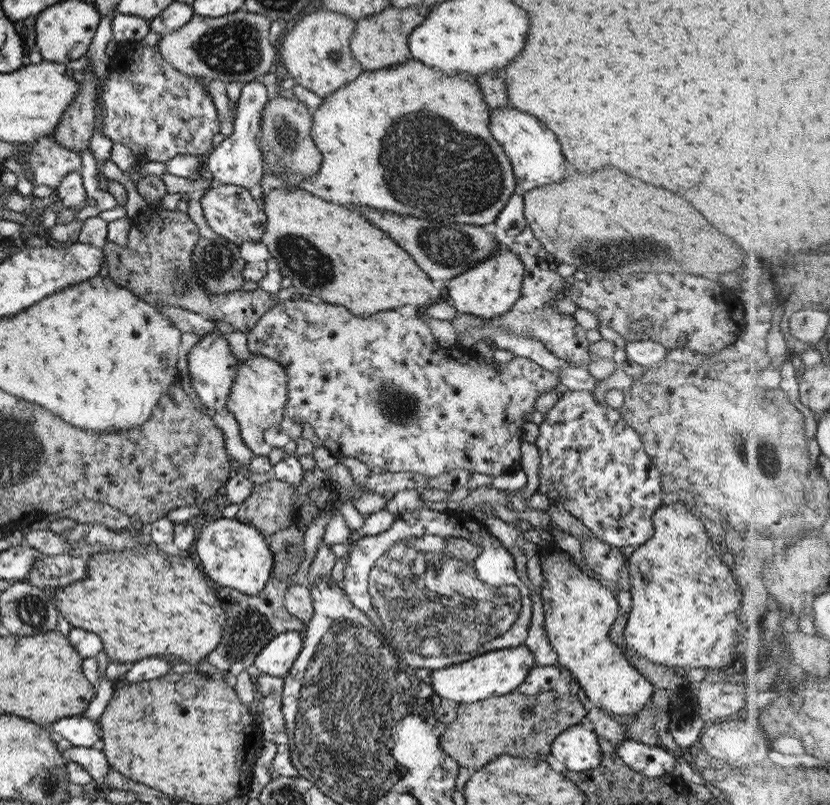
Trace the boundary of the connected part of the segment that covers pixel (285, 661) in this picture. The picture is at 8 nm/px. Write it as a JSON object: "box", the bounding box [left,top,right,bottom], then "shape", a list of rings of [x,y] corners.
{"box":[253,631,301,678],"shape":[[[298,631],[281,632],[261,648],[253,664],[260,673],[283,678],[293,664],[301,643]]]}

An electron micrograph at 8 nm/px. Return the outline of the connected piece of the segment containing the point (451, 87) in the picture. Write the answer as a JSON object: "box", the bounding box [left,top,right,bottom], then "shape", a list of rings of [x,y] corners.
{"box":[297,58,514,227],"shape":[[[413,58],[402,62],[401,64],[396,64],[390,67],[385,67],[379,70],[372,71],[361,71],[359,76],[356,76],[351,82],[351,84],[345,84],[345,86],[341,86],[341,88],[337,88],[333,94],[329,94],[324,96],[321,99],[321,103],[317,107],[317,109],[312,114],[312,123],[310,128],[310,138],[314,142],[314,145],[320,152],[322,156],[322,165],[317,171],[317,175],[313,175],[311,178],[307,178],[307,180],[299,181],[297,184],[297,188],[303,189],[313,196],[320,198],[321,200],[326,200],[327,202],[331,202],[331,204],[361,204],[361,206],[367,206],[367,208],[377,208],[377,210],[387,210],[387,212],[395,212],[395,214],[409,214],[409,216],[417,216],[417,218],[425,218],[428,221],[439,221],[442,223],[458,223],[458,224],[467,224],[467,225],[476,225],[479,227],[483,227],[486,224],[490,224],[490,222],[494,222],[495,217],[499,214],[499,211],[505,206],[507,199],[511,196],[511,193],[514,191],[514,176],[512,173],[512,168],[510,162],[507,160],[505,153],[501,150],[500,144],[495,142],[495,139],[491,136],[491,133],[488,129],[489,124],[489,110],[488,106],[485,104],[484,99],[482,98],[481,91],[479,91],[479,87],[477,87],[475,77],[472,77],[467,73],[457,73],[453,76],[444,75],[443,72],[434,69],[433,67],[427,66],[418,60]]]}

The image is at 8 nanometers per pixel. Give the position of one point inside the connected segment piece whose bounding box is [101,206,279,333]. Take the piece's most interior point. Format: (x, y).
(155, 265)

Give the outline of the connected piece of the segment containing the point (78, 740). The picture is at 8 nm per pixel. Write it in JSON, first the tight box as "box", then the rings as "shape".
{"box":[47,716,100,747],"shape":[[[82,716],[67,717],[51,723],[47,729],[65,738],[72,746],[96,747],[100,746],[98,723],[93,723]]]}

